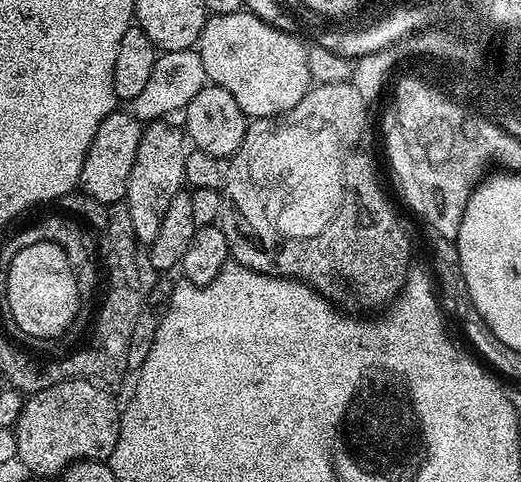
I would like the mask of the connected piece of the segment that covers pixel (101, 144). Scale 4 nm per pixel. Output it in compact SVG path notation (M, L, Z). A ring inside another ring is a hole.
M115 109L108 117L104 117L104 121L100 121L100 129L96 129L96 137L92 137L88 157L84 157L81 190L86 190L96 202L103 205L123 202L143 130L143 124L130 115L129 110Z

